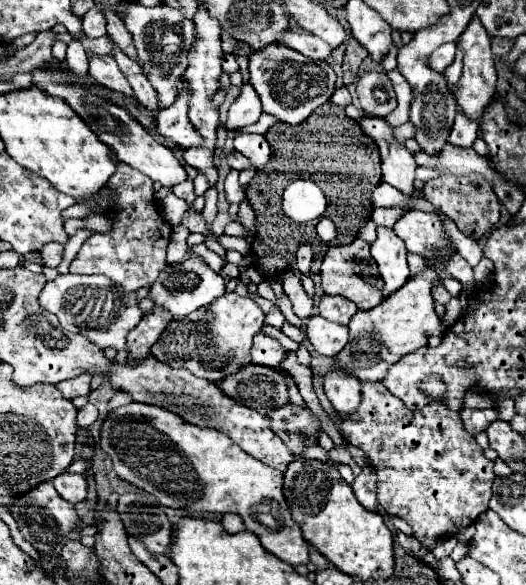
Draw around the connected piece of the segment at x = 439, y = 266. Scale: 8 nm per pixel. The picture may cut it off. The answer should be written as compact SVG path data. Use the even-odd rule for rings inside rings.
M410 210L394 224L394 230L404 240L408 252L422 256L428 266L436 268L442 286L446 286L452 296L458 296L460 282L444 272L444 264L452 254L456 254L456 246L446 234L442 218L434 212Z

